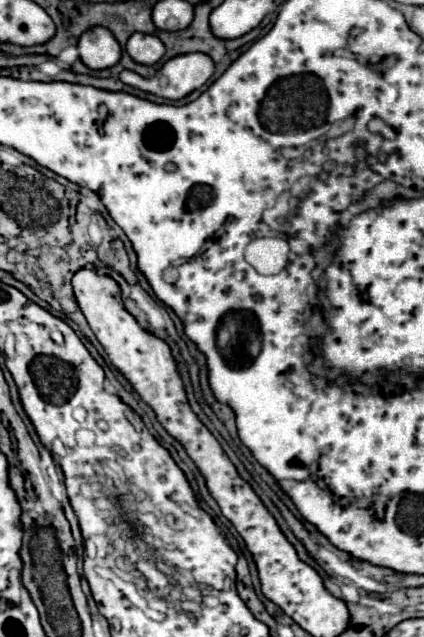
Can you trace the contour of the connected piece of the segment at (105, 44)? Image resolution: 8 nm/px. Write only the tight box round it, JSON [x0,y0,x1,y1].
[78,25,120,69]

